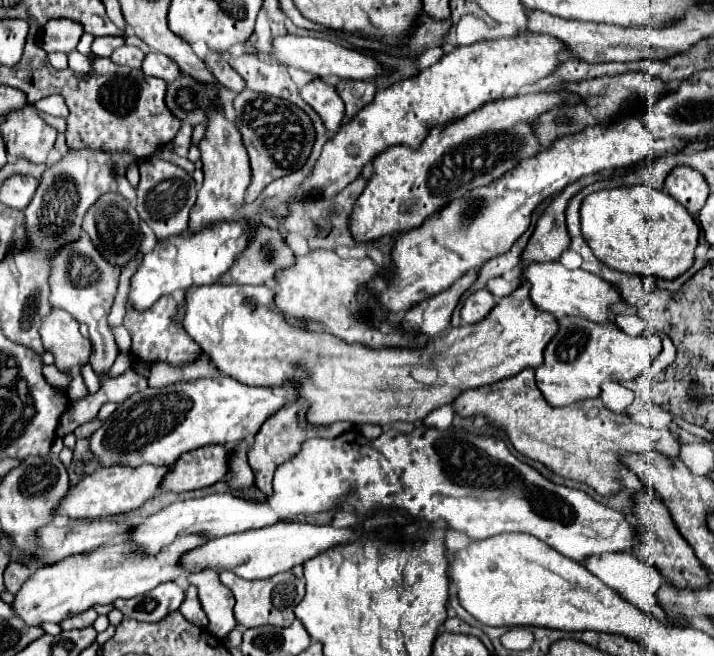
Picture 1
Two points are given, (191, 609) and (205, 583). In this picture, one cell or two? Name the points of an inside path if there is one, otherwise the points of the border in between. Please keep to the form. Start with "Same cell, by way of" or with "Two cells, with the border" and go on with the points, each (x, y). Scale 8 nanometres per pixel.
Two cells, with the border (191, 586), (194, 586), (195, 590), (197, 590), (200, 603), (202, 604), (202, 609), (206, 612), (209, 621), (209, 625), (207, 626), (207, 628)

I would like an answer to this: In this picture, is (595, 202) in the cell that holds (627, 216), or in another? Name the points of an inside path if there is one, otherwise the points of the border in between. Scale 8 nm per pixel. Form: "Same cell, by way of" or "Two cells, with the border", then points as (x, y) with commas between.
Same cell, by way of (613, 206)

